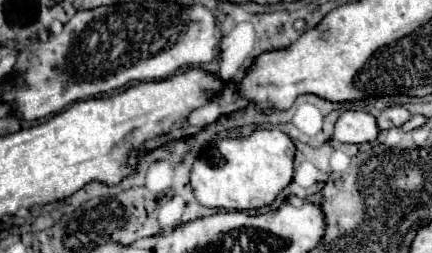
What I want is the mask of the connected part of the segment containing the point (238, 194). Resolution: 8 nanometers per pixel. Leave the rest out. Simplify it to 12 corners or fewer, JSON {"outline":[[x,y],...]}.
{"outline":[[281,130],[217,142],[191,170],[207,208],[257,210],[293,180]]}

